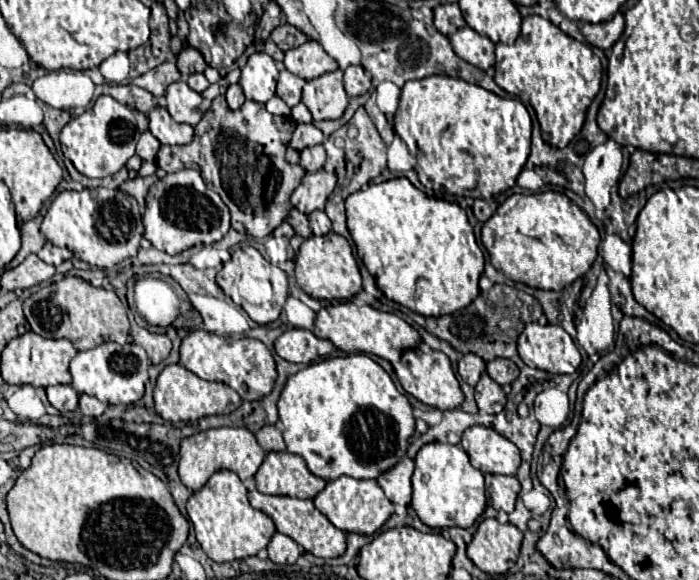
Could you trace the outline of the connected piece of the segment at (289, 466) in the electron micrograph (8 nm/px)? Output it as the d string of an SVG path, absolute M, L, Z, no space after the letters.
M268 452L254 480L256 480L256 490L262 494L280 494L280 496L294 496L294 498L314 498L326 486L322 478L314 476L306 468L306 462L300 456L288 452Z

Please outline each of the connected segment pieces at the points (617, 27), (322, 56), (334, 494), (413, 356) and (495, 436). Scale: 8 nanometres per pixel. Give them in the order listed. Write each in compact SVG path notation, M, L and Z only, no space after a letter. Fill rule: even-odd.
M616 14L608 22L584 24L582 26L582 34L584 34L586 42L596 46L596 48L600 48L600 50L612 48L614 42L622 36L622 32L624 32L624 16L622 14Z
M308 40L306 44L288 50L284 56L284 66L288 72L304 80L312 80L320 74L338 70L338 62L332 56L328 56L316 40Z
M336 478L314 498L314 506L340 530L356 534L374 534L380 526L394 514L392 502L384 496L376 480L356 480L356 478Z
M414 348L414 350L404 352L400 366L396 368L396 376L408 394L412 394L420 402L424 402L432 408L438 408L442 412L456 410L464 402L464 392L460 390L452 364L450 364L448 356L442 352L426 352L424 348Z
M472 426L462 434L460 442L462 450L470 456L470 464L478 468L484 474L516 474L520 466L520 452L516 444L512 444L508 438L500 436L496 430L486 426Z

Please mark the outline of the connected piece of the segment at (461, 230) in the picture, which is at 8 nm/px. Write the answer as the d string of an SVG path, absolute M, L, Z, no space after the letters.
M392 178L392 180L386 180L386 182L380 182L380 184L370 184L366 190L358 190L354 194L350 194L346 198L346 222L348 222L348 232L356 244L356 252L360 256L360 260L364 262L364 266L368 268L368 272L376 278L376 284L378 288L386 294L386 298L410 308L412 312L418 312L422 316L442 316L442 314L450 314L450 312L456 312L460 308L466 308L478 294L480 294L480 288L478 288L478 280L484 272L484 256L482 256L482 250L478 248L476 244L476 238L474 238L474 230L468 222L467 214L458 204L454 202L444 202L444 200L436 200L436 198L430 198L426 196L424 192L420 192L416 186L410 184L408 178Z

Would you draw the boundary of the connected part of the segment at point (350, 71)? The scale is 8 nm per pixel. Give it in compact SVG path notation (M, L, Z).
M348 66L344 70L344 90L348 96L362 96L370 88L370 78L362 66Z

